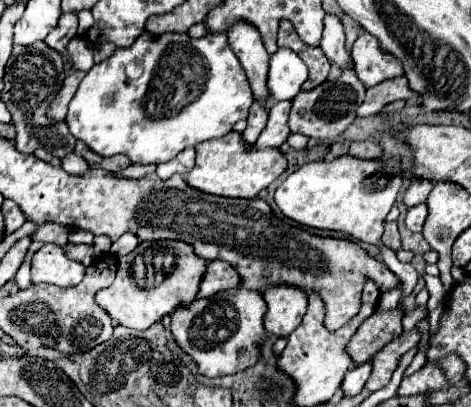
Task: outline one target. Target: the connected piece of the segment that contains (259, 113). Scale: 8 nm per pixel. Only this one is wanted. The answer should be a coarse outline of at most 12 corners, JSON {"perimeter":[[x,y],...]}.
{"perimeter":[[256,101],[250,107],[242,141],[246,147],[256,143],[262,133],[266,109]]}

